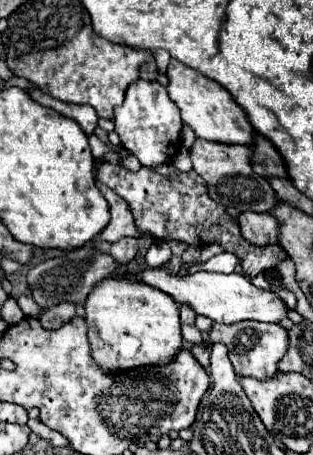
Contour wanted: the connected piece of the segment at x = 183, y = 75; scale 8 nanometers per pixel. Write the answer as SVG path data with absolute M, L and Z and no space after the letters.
M172 59L168 65L168 95L178 105L182 113L182 121L188 123L200 139L226 143L226 145L252 145L256 131L246 117L246 111L232 99L232 95L212 79L204 77L202 73L186 67L184 63Z

